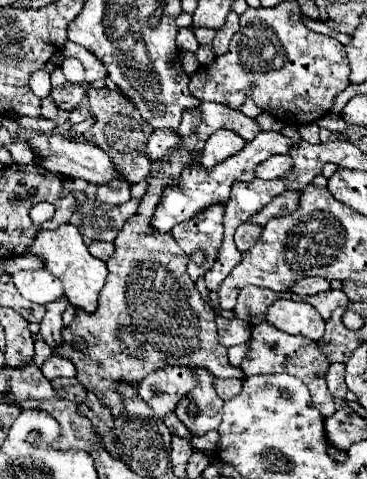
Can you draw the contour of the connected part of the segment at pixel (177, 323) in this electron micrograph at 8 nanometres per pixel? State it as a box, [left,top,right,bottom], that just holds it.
[58,104,260,416]

